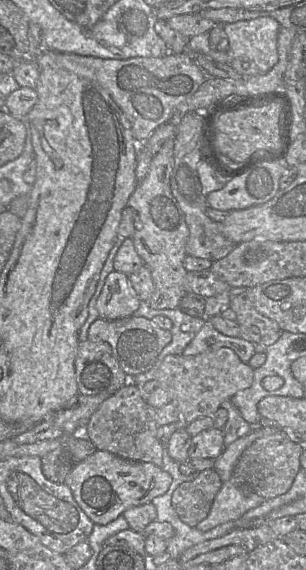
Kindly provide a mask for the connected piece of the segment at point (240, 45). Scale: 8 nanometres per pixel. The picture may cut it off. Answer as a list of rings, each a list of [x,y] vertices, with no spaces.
[[[261,16],[250,20],[237,21],[223,25],[228,37],[228,49],[218,51],[209,45],[209,34],[203,33],[189,38],[187,48],[203,53],[215,61],[228,64],[235,58],[247,58],[256,66],[256,75],[265,74],[272,69],[278,61],[277,38],[281,25],[270,16]]]

